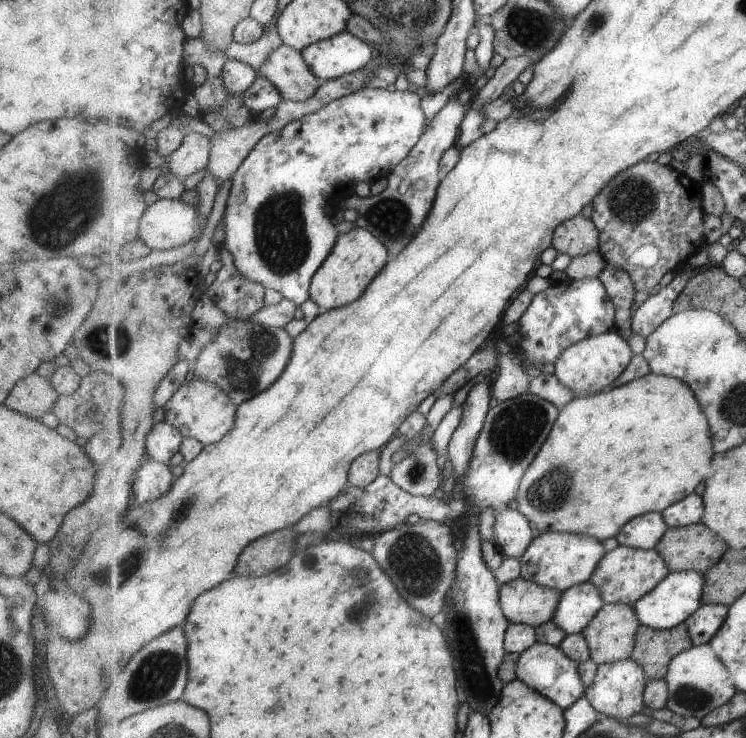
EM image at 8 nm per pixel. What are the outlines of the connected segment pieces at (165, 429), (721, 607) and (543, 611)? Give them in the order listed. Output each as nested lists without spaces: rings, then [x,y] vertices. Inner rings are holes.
[[[164,420],[157,423],[146,440],[146,456],[157,462],[168,463],[182,449],[181,431]]]
[[[721,603],[701,605],[701,608],[686,620],[695,645],[710,642],[723,626],[729,609],[730,607]]]
[[[523,577],[501,586],[501,608],[511,623],[534,627],[553,620],[562,592]]]

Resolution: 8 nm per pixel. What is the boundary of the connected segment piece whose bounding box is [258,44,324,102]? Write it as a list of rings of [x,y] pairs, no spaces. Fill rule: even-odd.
[[[285,44],[273,50],[258,71],[278,88],[285,101],[305,102],[324,83],[309,68],[302,51]]]

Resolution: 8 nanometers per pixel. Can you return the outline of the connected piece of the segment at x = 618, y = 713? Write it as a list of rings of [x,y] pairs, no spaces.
[[[625,659],[599,665],[595,684],[586,687],[585,696],[601,716],[611,716],[625,721],[645,708],[645,689],[648,686],[645,668],[635,660]]]

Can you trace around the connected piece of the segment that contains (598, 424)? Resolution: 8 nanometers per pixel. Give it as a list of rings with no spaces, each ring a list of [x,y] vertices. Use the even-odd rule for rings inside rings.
[[[649,373],[623,386],[614,387],[606,393],[600,392],[593,396],[576,398],[560,410],[555,426],[545,442],[545,448],[541,447],[540,454],[537,455],[529,472],[521,480],[519,494],[517,494],[518,510],[530,520],[538,533],[559,531],[587,534],[600,541],[607,540],[611,536],[616,537],[621,532],[621,528],[636,516],[655,511],[663,513],[672,504],[693,494],[701,482],[706,481],[709,476],[713,476],[713,472],[715,472],[713,468],[714,455],[711,424],[709,424],[709,418],[705,416],[704,409],[701,408],[701,402],[697,402],[697,394],[693,392],[693,388],[679,378]]]

